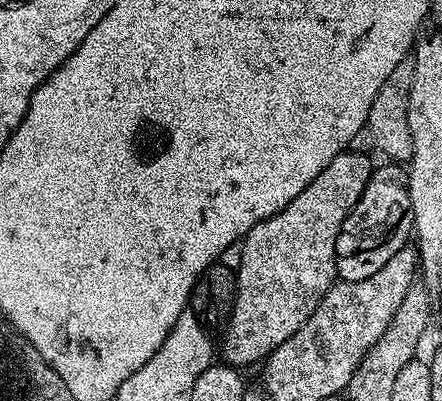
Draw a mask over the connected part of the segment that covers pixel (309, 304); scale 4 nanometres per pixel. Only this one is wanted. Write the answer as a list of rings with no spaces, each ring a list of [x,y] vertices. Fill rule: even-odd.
[[[357,149],[343,151],[286,209],[282,209],[274,217],[254,225],[250,233],[242,240],[241,265],[235,270],[236,273],[236,300],[232,316],[228,326],[222,332],[224,338],[224,359],[225,364],[237,369],[244,369],[247,363],[259,364],[268,358],[282,341],[290,341],[298,329],[302,329],[304,322],[311,317],[314,309],[322,301],[322,297],[337,282],[336,273],[336,242],[338,233],[344,224],[344,218],[349,211],[358,205],[366,185],[370,181],[374,170],[374,163],[371,163],[362,152]]]

